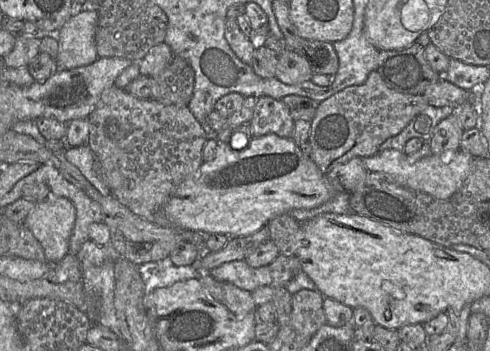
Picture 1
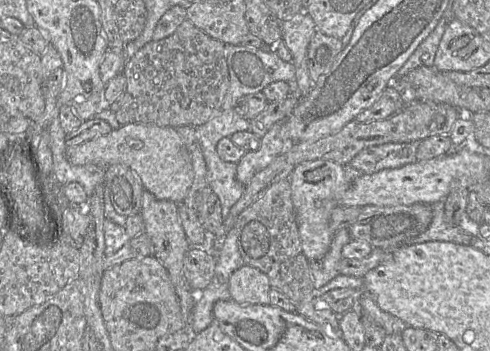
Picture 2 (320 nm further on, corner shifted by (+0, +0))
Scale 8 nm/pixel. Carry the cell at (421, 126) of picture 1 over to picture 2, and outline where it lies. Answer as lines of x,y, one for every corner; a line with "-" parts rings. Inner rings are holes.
421,140
410,143
386,143
362,149
348,165
363,174
372,174
384,169
400,168
417,162
416,153

